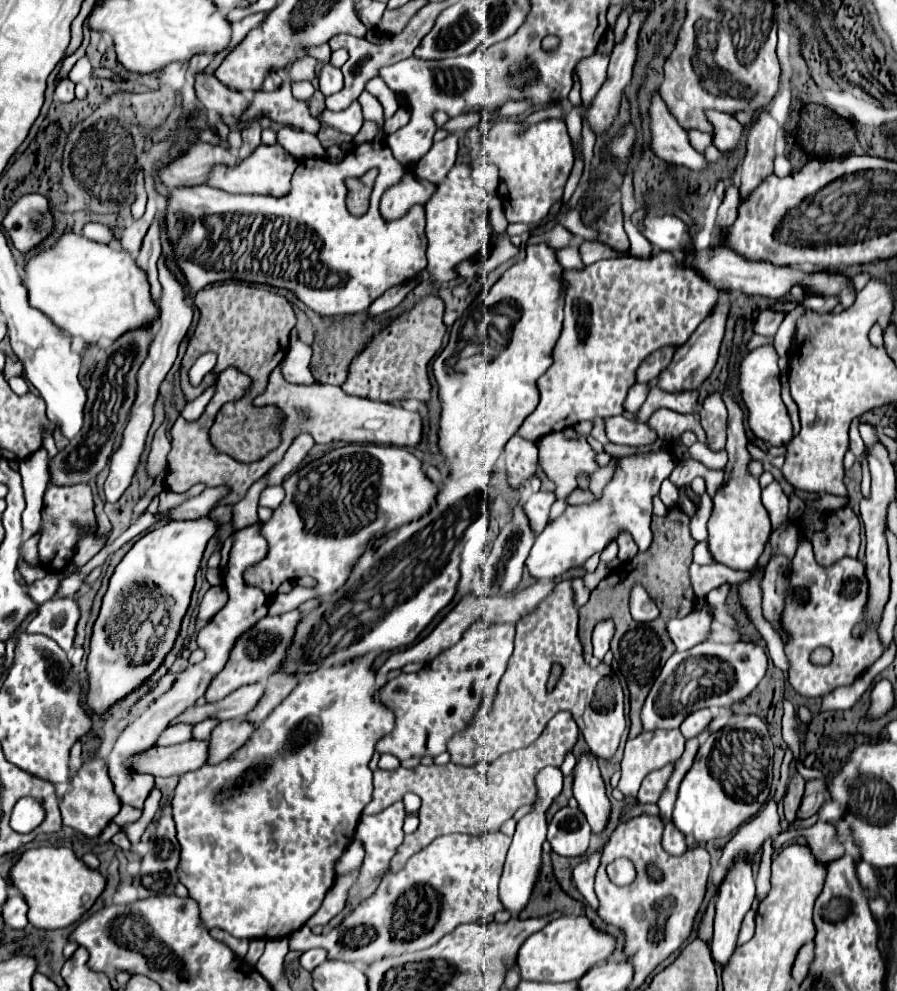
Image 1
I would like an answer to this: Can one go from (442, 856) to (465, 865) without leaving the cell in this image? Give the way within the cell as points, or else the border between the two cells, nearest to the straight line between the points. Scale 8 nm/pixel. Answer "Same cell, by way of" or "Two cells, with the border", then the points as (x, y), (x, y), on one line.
Same cell, by way of (454, 859)

